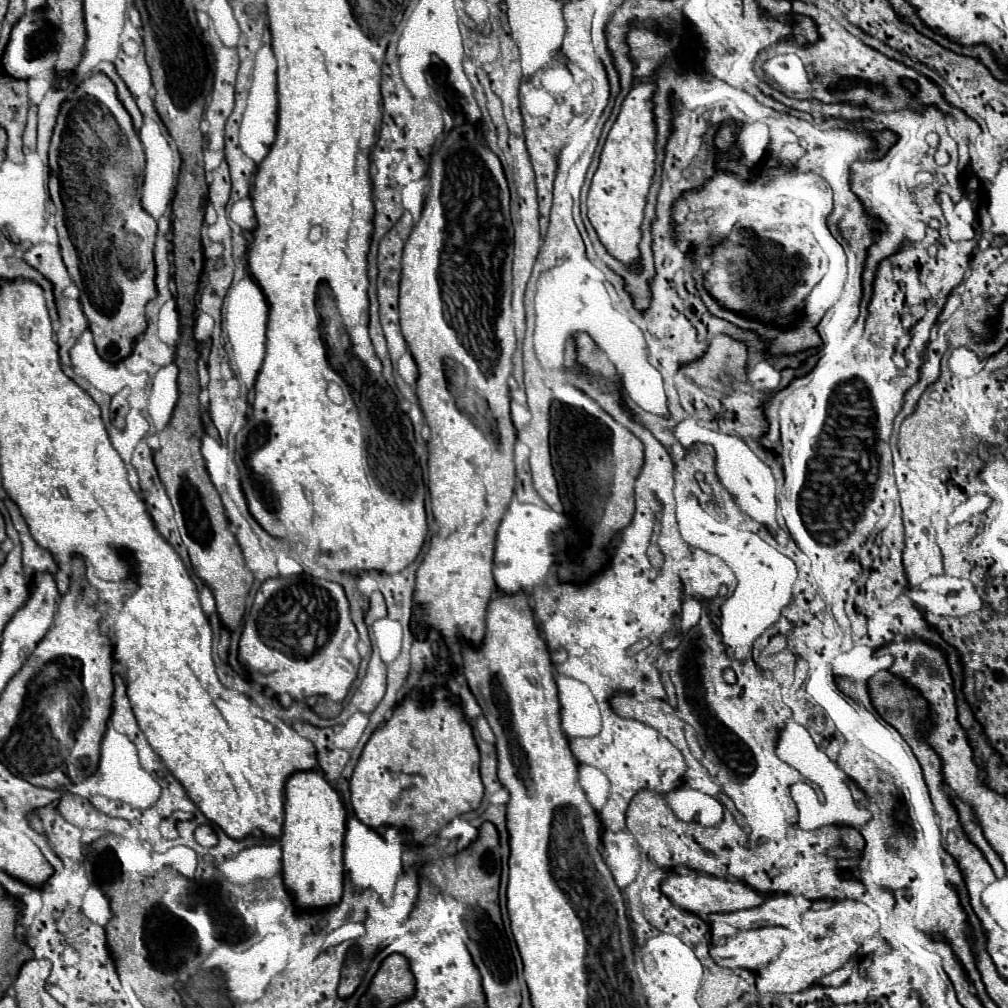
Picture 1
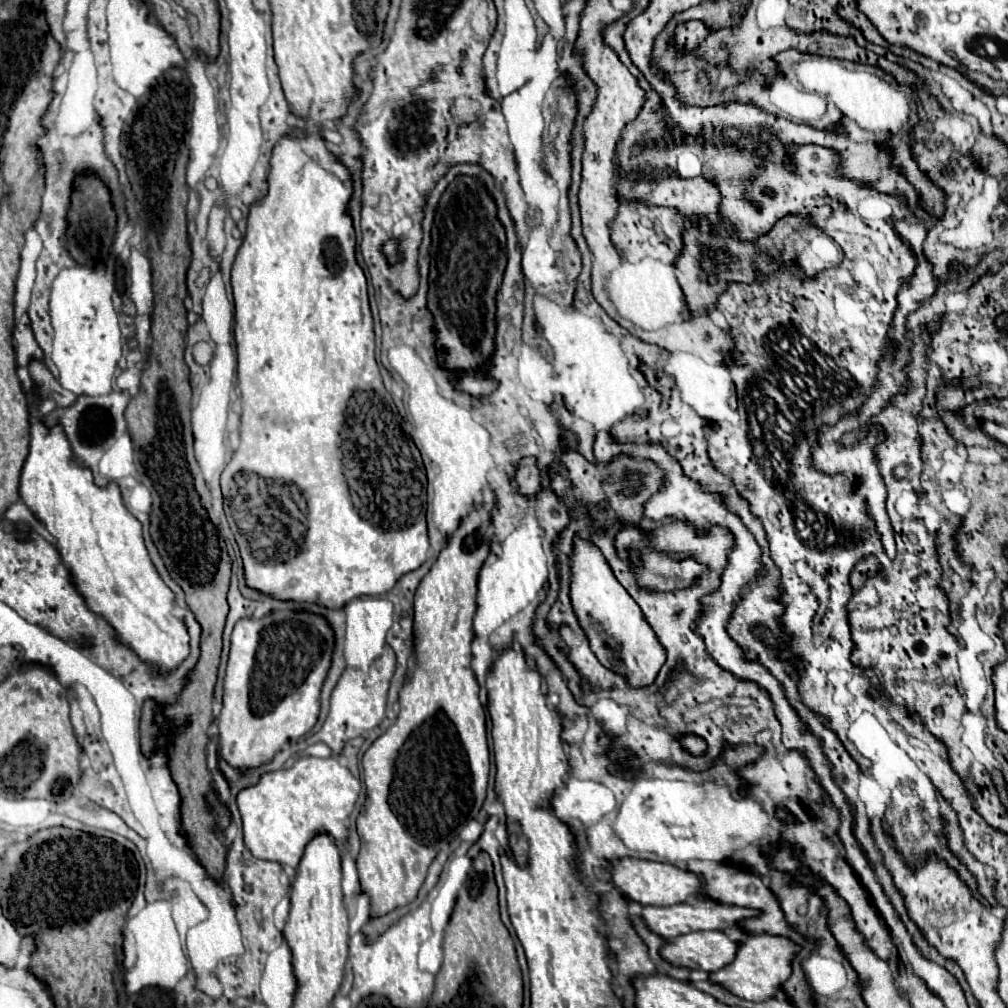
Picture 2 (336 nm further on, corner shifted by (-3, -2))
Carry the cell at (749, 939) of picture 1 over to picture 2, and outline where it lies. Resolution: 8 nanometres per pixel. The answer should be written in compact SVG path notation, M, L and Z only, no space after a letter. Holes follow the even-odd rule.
M709 930L709 932L689 932L689 934L681 934L669 942L665 942L659 950L661 958L667 960L671 966L679 968L689 968L689 970L697 970L697 966L705 972L715 972L721 970L723 966L727 966L737 952L737 942L731 942L725 934L717 932L717 930Z

